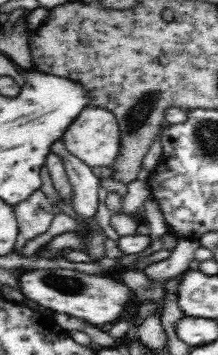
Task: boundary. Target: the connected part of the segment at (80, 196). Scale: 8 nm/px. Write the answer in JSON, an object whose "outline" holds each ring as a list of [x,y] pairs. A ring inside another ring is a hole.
{"outline":[[[58,139],[51,147],[50,153],[61,157],[63,165],[68,175],[70,184],[75,190],[71,205],[74,207],[77,215],[91,220],[93,214],[97,212],[99,204],[99,186],[100,180],[91,172],[86,162],[69,153],[64,146],[62,139]]]}

